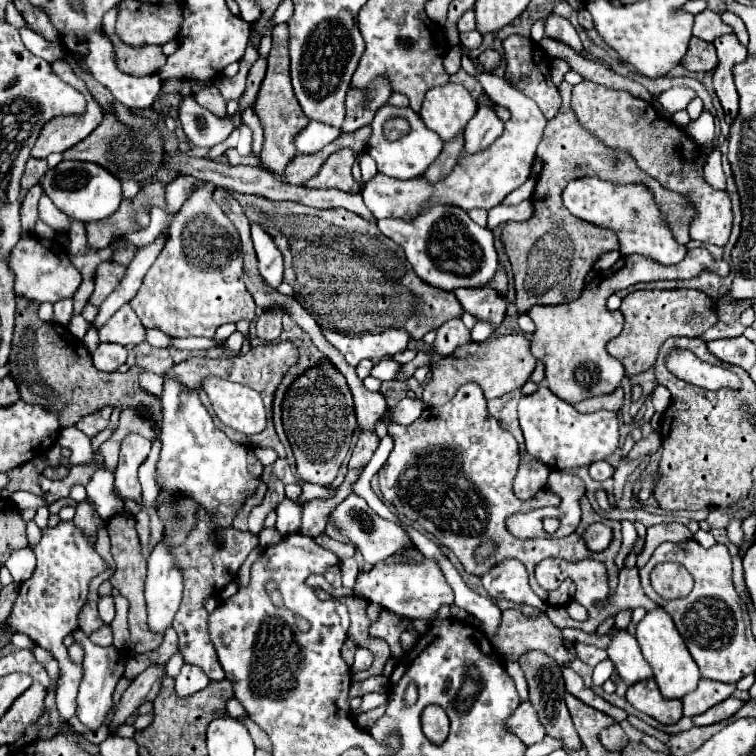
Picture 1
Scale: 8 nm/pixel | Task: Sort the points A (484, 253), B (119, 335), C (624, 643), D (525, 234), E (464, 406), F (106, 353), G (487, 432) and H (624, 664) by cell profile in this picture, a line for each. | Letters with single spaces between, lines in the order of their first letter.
A
B
C H
D
E G
F

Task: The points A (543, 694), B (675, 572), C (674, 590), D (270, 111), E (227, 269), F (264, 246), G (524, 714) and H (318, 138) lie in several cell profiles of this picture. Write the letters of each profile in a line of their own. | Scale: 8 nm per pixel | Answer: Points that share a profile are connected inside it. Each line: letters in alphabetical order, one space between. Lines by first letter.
A
B C
D
E
F
G
H

